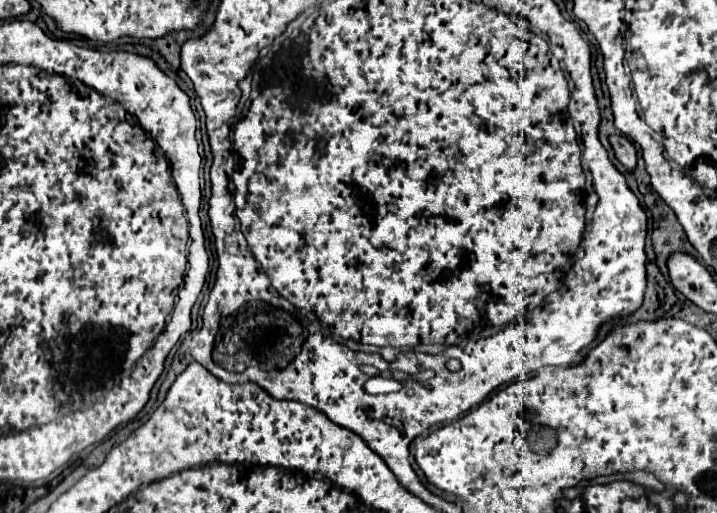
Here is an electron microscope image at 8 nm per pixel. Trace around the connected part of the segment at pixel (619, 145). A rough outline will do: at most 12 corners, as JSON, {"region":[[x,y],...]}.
{"region":[[611,134],[609,142],[617,160],[633,172],[635,146],[623,134]]}

